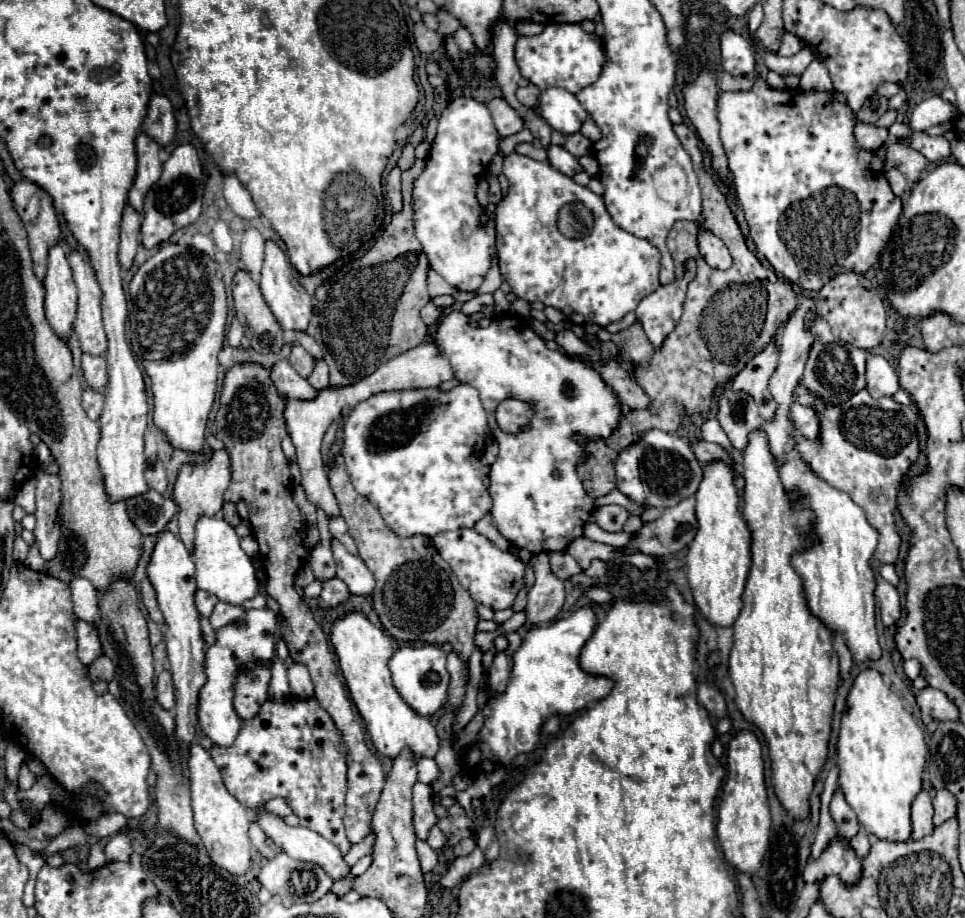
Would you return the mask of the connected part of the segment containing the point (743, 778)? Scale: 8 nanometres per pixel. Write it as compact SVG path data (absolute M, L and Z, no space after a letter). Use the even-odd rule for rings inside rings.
M742 731L728 745L728 779L724 783L716 835L722 845L724 857L740 873L752 875L760 869L770 837L770 809L764 785L764 761L756 735Z

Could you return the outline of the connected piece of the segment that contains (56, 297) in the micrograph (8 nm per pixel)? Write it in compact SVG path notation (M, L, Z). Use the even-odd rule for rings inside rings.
M60 241L48 249L48 271L44 279L46 317L64 339L72 331L76 315L76 285L66 259L66 245Z

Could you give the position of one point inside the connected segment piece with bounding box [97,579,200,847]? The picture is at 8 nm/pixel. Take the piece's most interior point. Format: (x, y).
(123, 633)

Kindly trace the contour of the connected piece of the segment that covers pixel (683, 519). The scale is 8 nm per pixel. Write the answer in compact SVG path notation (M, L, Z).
M694 497L684 499L676 507L664 509L662 517L646 523L630 541L626 551L642 551L646 555L672 555L688 547L698 531Z

